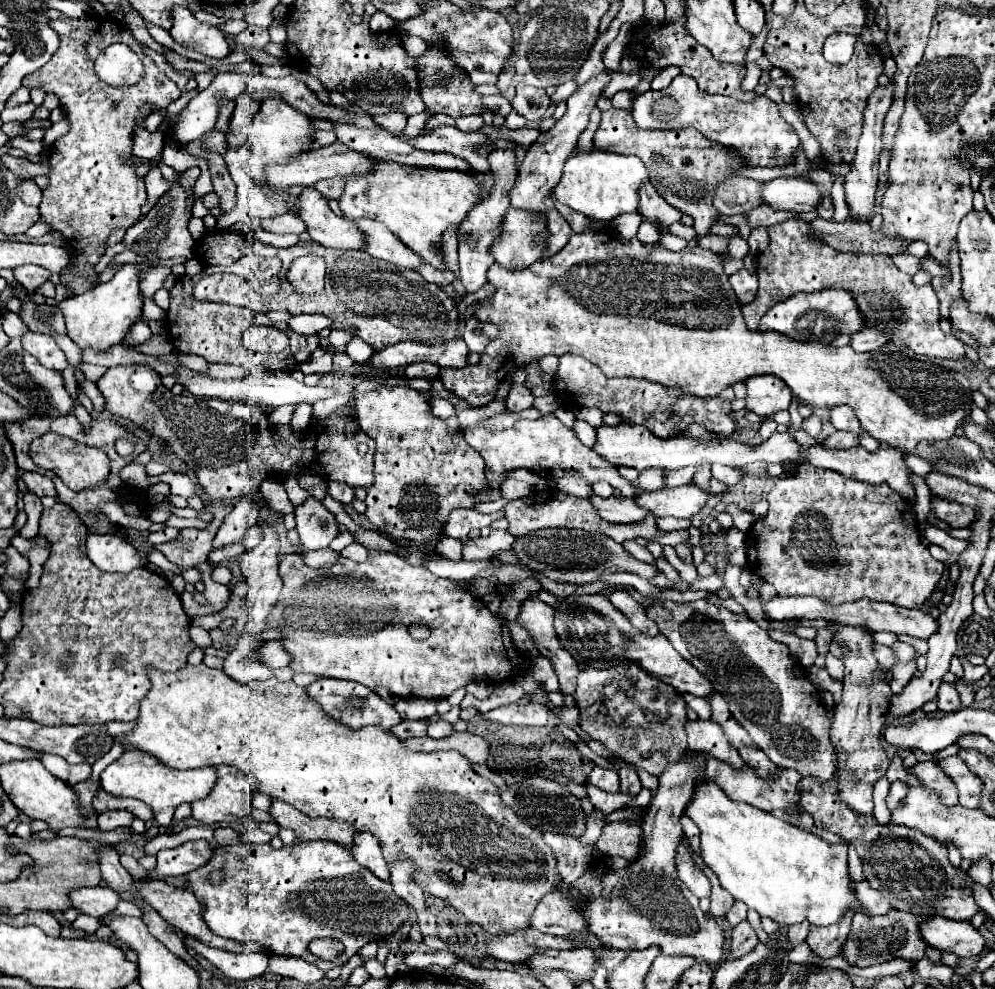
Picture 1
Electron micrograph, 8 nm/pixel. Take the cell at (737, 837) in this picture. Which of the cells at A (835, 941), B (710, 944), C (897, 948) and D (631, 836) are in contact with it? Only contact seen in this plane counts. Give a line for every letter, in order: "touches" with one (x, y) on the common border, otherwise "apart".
A: touches (832, 923)
B: touches (691, 797)
C: touches (861, 913)
D: apart

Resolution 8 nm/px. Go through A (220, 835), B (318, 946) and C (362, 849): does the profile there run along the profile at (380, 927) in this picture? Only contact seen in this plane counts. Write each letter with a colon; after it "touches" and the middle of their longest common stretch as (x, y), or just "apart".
A: touches (230, 845)
B: touches (325, 959)
C: touches (366, 868)

